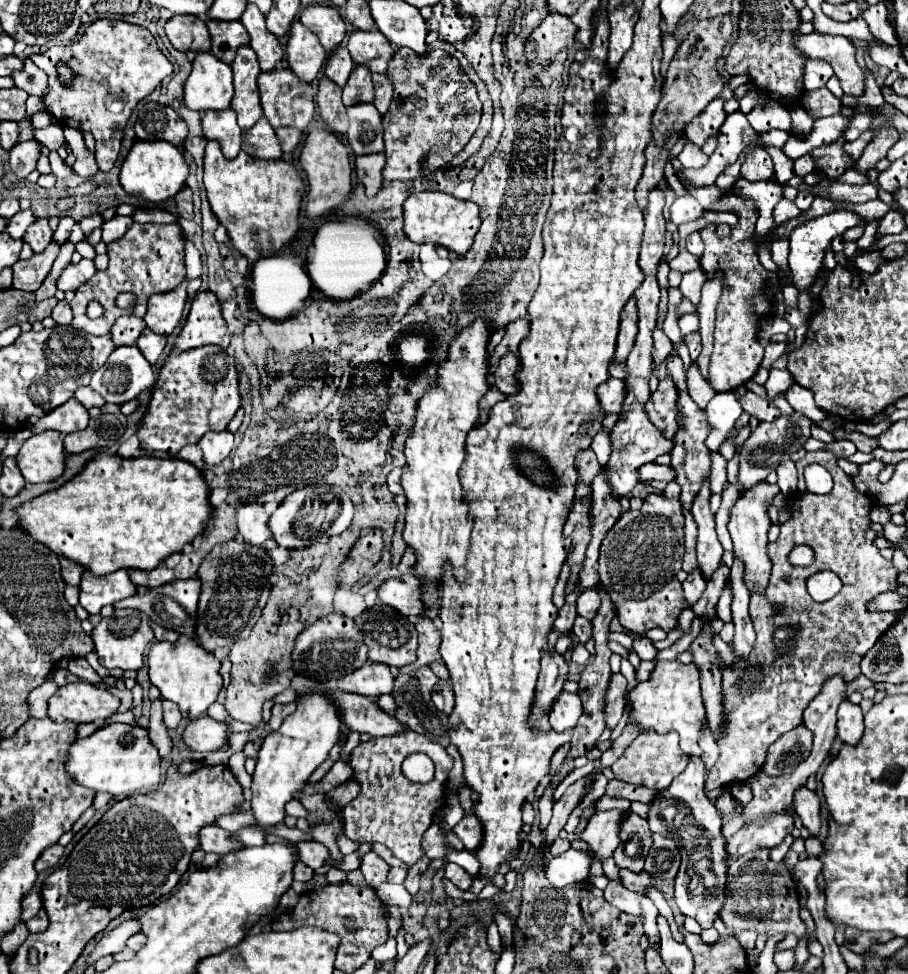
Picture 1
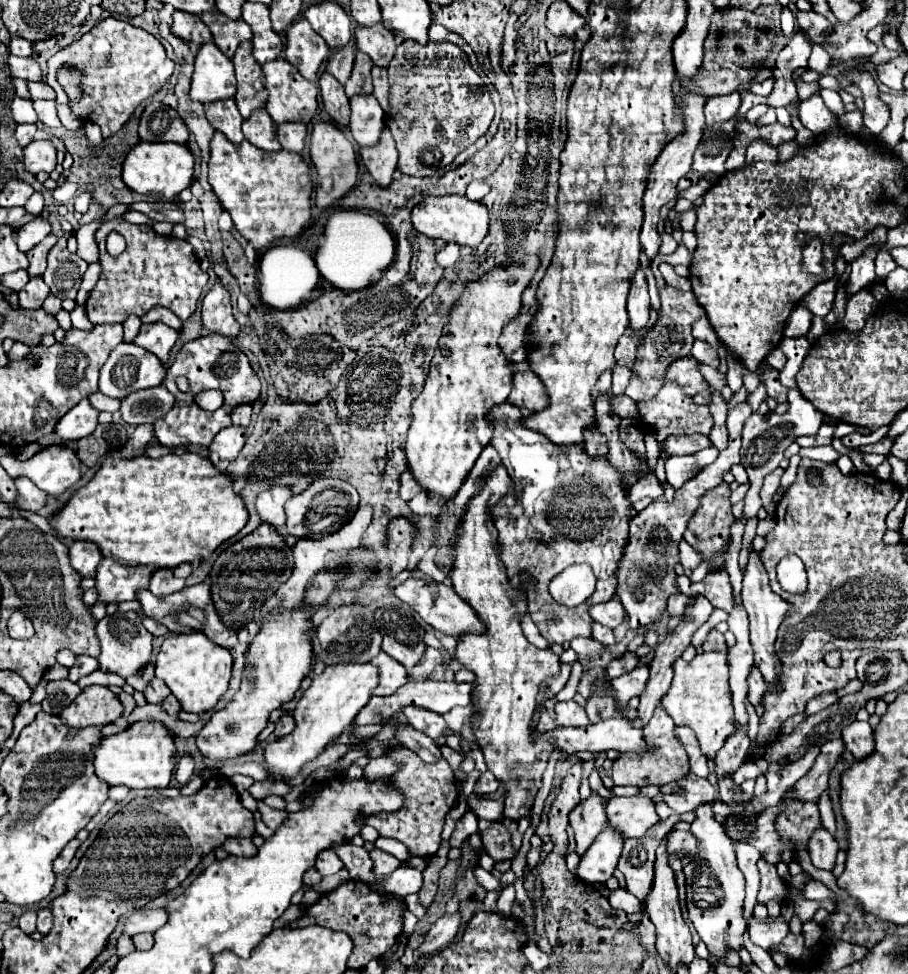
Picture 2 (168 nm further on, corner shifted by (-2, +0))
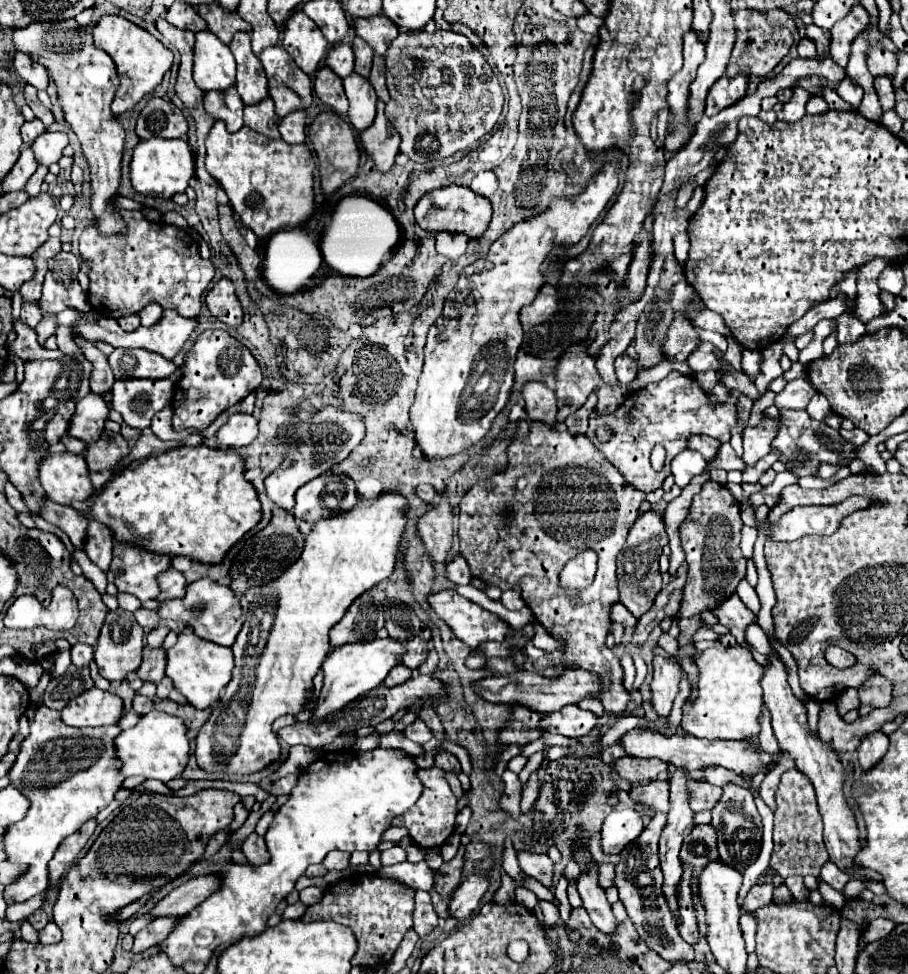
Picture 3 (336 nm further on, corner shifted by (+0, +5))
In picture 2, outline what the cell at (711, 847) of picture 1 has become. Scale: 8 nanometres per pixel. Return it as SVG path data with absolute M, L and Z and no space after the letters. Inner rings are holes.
M701 803L695 809L695 821L689 829L697 839L699 853L691 863L683 867L687 883L687 913L689 921L697 929L699 937L707 949L715 955L723 955L725 949L739 949L743 945L743 899L745 899L745 877L737 869L737 859L733 843L725 833L723 823L719 823L711 811L711 803Z

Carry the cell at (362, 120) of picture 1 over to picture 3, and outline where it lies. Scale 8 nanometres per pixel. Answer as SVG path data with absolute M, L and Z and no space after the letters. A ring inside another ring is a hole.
M351 72L347 78L343 78L343 86L345 86L347 100L349 100L351 126L357 132L363 132L375 120L375 102L377 102L375 90L367 78L363 78L355 72Z

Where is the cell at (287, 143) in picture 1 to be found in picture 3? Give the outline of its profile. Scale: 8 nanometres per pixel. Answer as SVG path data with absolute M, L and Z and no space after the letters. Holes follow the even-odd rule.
M297 110L281 118L279 132L287 144L303 144L305 142L305 112Z

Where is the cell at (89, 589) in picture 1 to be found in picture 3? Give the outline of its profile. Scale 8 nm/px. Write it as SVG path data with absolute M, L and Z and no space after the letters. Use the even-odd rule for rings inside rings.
M121 542L113 544L111 570L115 572L115 584L119 592L129 592L141 602L157 598L157 576L169 566L169 554L153 554L141 550L141 546L121 546Z

